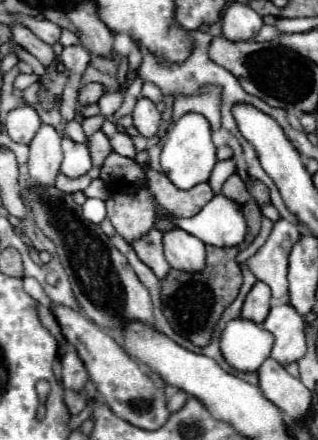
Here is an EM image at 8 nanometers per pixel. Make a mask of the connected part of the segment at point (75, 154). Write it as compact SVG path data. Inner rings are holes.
M62 137L62 151L64 151L64 161L62 161L62 173L68 177L82 177L92 169L90 153L86 145L78 145L70 141L68 137Z

